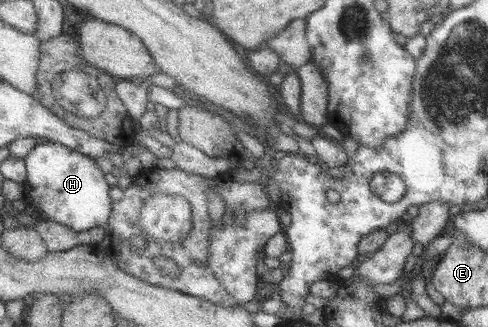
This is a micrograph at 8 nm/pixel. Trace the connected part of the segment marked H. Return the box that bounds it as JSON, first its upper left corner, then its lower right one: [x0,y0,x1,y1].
[24,140,114,233]

